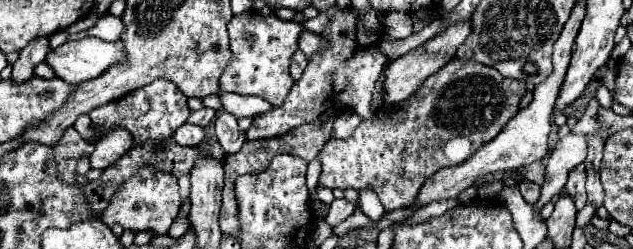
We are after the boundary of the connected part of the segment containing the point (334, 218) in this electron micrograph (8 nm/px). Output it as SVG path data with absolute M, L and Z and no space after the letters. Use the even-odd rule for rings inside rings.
M344 197L342 199L334 199L332 201L332 205L330 205L330 211L328 211L328 215L326 215L326 223L330 223L332 227L336 227L340 221L344 221L352 211L356 209L356 205L354 203L350 203L350 201L346 201Z

